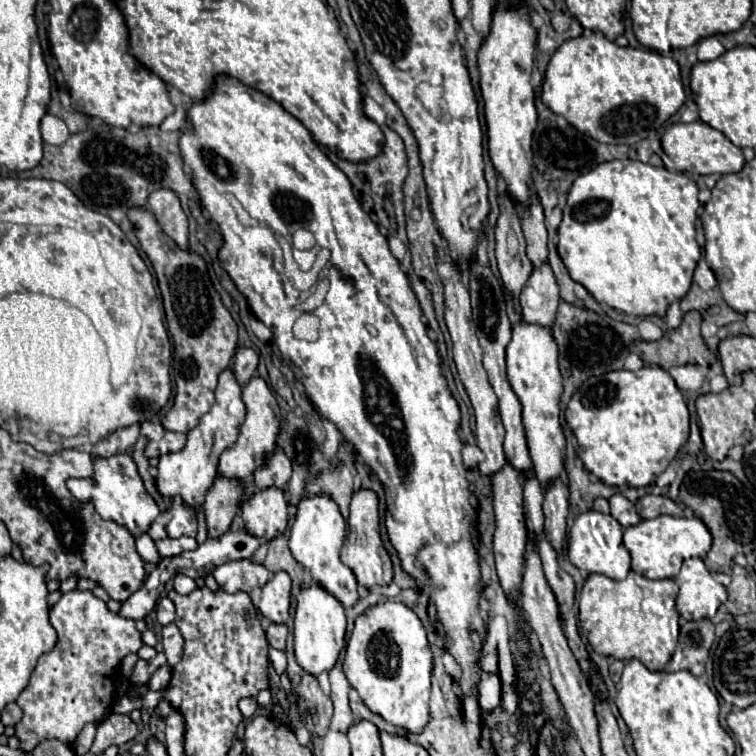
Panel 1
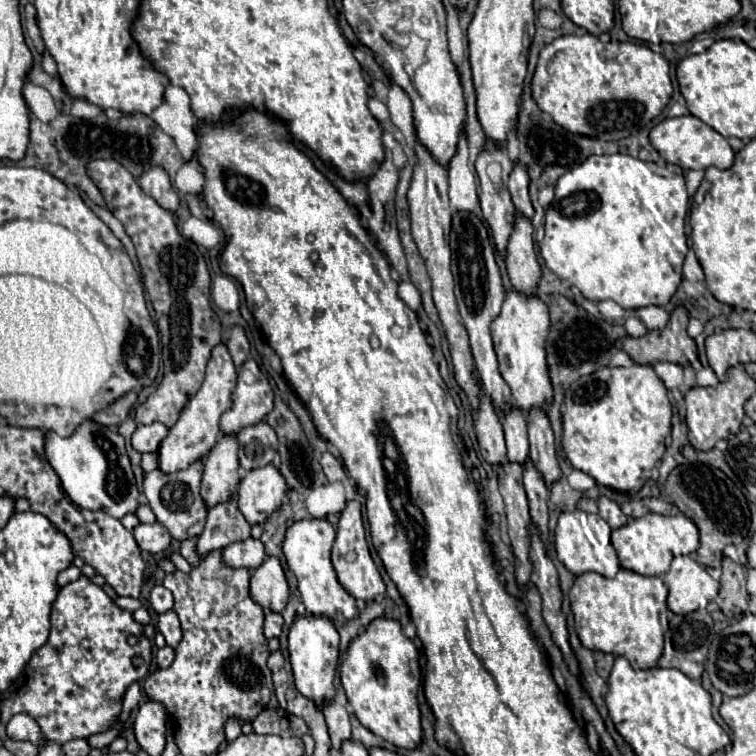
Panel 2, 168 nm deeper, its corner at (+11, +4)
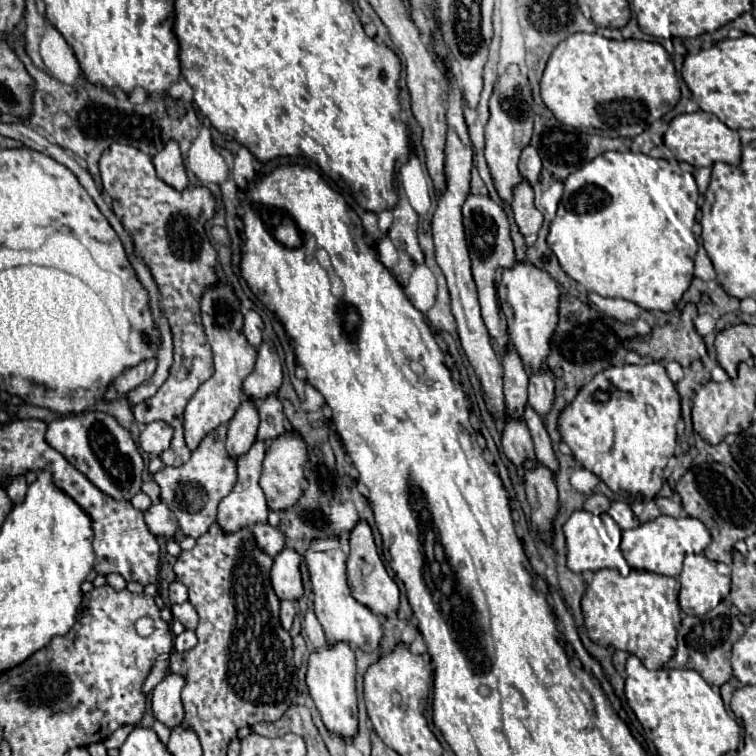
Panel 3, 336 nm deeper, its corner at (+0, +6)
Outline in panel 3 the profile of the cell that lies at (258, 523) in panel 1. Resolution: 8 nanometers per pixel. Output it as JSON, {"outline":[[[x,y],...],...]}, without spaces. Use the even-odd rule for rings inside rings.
{"outline":[[[294,430],[282,434],[280,438],[276,438],[276,442],[270,442],[270,446],[266,450],[266,458],[262,462],[262,478],[260,478],[260,488],[264,490],[270,510],[284,510],[302,496],[306,460],[308,460],[306,442]]]}

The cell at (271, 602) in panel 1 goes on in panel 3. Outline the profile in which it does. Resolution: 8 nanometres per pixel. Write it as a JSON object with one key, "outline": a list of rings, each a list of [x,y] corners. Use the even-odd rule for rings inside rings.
{"outline":[[[284,548],[276,558],[270,572],[272,588],[280,600],[298,600],[304,594],[300,574],[300,554],[294,548]]]}

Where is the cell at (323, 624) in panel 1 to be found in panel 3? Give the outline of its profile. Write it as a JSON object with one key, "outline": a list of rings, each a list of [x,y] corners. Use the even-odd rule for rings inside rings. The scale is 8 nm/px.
{"outline":[[[336,644],[310,656],[306,684],[310,696],[322,716],[328,732],[342,740],[352,740],[358,734],[358,704],[356,704],[356,660],[354,650],[348,644]]]}

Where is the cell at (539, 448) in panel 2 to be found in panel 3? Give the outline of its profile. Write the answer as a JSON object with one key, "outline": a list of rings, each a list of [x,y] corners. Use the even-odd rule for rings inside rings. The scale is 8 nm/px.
{"outline":[[[544,366],[536,372],[530,372],[530,384],[528,384],[528,404],[540,414],[546,416],[552,408],[554,400],[554,378],[550,370]]]}

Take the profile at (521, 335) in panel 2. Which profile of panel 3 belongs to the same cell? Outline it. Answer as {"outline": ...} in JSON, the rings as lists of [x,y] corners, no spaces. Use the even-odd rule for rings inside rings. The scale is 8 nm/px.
{"outline":[[[514,262],[514,266],[502,274],[502,282],[498,286],[500,308],[508,320],[508,336],[528,372],[544,366],[550,354],[550,336],[558,324],[558,294],[556,280],[534,264]]]}

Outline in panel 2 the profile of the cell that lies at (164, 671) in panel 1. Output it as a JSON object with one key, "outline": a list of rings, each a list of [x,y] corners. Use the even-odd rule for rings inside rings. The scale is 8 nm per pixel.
{"outline":[[[163,646],[163,648],[159,648],[159,650],[157,650],[157,654],[155,654],[155,666],[157,666],[159,670],[169,668],[169,666],[171,666],[171,662],[173,662],[173,658],[175,658],[173,648]]]}

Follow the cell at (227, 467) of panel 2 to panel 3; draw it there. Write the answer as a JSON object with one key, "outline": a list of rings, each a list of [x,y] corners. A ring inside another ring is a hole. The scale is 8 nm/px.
{"outline":[[[244,398],[240,408],[236,410],[234,418],[228,424],[228,440],[226,440],[226,450],[232,458],[240,458],[250,450],[250,446],[256,440],[256,430],[258,430],[258,406],[256,400]]]}

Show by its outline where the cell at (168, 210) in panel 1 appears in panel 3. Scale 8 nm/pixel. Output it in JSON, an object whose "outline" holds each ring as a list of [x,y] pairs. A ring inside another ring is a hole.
{"outline":[[[168,140],[164,148],[154,156],[154,166],[158,176],[176,190],[184,190],[188,186],[188,176],[184,170],[184,160],[180,154],[180,146],[176,140]]]}

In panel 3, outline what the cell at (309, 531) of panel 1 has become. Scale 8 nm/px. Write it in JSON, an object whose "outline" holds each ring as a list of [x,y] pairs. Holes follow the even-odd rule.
{"outline":[[[316,540],[306,554],[306,564],[312,578],[314,592],[314,614],[326,632],[326,644],[334,646],[338,642],[360,648],[362,652],[374,652],[384,636],[382,620],[374,616],[366,606],[360,606],[346,584],[346,554],[338,540]]]}

